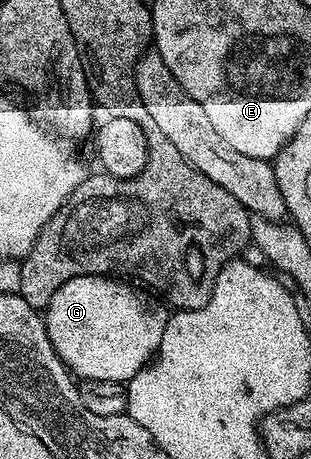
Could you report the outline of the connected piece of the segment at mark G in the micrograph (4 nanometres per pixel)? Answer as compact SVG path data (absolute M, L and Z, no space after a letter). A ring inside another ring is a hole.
M83 276L66 282L52 295L44 324L54 350L73 377L84 382L127 382L159 352L169 315L159 299L131 283L111 276Z

